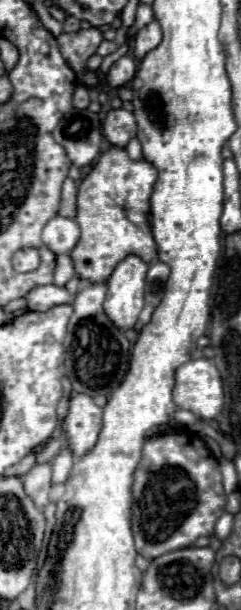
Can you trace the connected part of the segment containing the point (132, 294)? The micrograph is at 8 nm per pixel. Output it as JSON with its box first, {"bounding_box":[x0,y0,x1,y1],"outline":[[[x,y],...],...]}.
{"bounding_box":[103,256,149,330],"outline":[[[127,256],[117,264],[107,280],[107,298],[103,310],[107,318],[121,330],[129,330],[137,324],[143,308],[143,288],[149,264],[139,256]]]}

